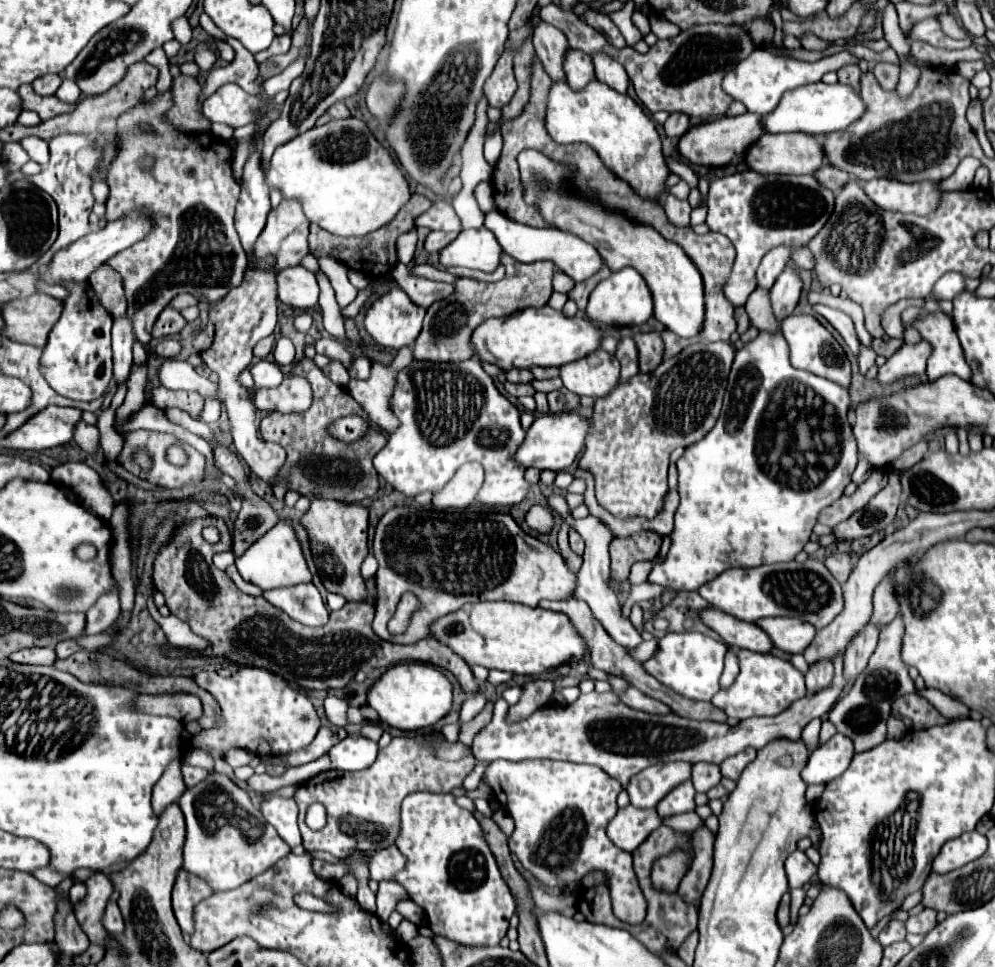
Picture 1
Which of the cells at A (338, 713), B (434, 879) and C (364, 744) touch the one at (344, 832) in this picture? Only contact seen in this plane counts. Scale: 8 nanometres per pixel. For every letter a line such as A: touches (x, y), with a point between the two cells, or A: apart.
A: apart
B: touches (406, 797)
C: touches (358, 769)

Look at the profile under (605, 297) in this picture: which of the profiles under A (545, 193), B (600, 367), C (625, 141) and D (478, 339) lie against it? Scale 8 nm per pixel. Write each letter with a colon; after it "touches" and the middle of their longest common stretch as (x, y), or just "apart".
A: touches (645, 283)
B: apart
C: apart
D: touches (592, 321)

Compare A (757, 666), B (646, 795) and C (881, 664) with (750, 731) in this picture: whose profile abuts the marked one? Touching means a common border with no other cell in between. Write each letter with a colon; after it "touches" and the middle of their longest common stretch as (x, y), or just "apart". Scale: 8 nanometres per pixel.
A: touches (776, 713)
B: touches (655, 764)
C: touches (831, 708)

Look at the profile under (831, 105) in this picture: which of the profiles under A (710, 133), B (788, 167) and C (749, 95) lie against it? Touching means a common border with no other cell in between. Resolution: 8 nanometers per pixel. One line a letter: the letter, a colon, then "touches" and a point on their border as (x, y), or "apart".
A: touches (761, 125)
B: touches (794, 132)
C: touches (786, 91)

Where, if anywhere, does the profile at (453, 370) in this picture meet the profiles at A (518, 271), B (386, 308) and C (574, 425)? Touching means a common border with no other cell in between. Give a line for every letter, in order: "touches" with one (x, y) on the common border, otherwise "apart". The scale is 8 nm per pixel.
A: touches (442, 361)
B: apart
C: touches (515, 452)

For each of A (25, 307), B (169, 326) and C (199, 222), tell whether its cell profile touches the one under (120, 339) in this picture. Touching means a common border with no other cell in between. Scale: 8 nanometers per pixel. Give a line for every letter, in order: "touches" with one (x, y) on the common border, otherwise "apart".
A: apart
B: apart
C: touches (131, 325)

